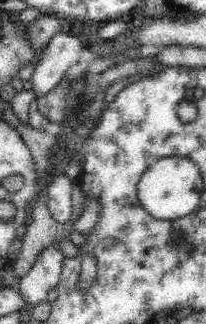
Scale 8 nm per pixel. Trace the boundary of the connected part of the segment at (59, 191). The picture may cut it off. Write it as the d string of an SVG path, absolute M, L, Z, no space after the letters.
M60 175L49 185L47 206L52 217L64 227L72 217L73 182L65 175Z

